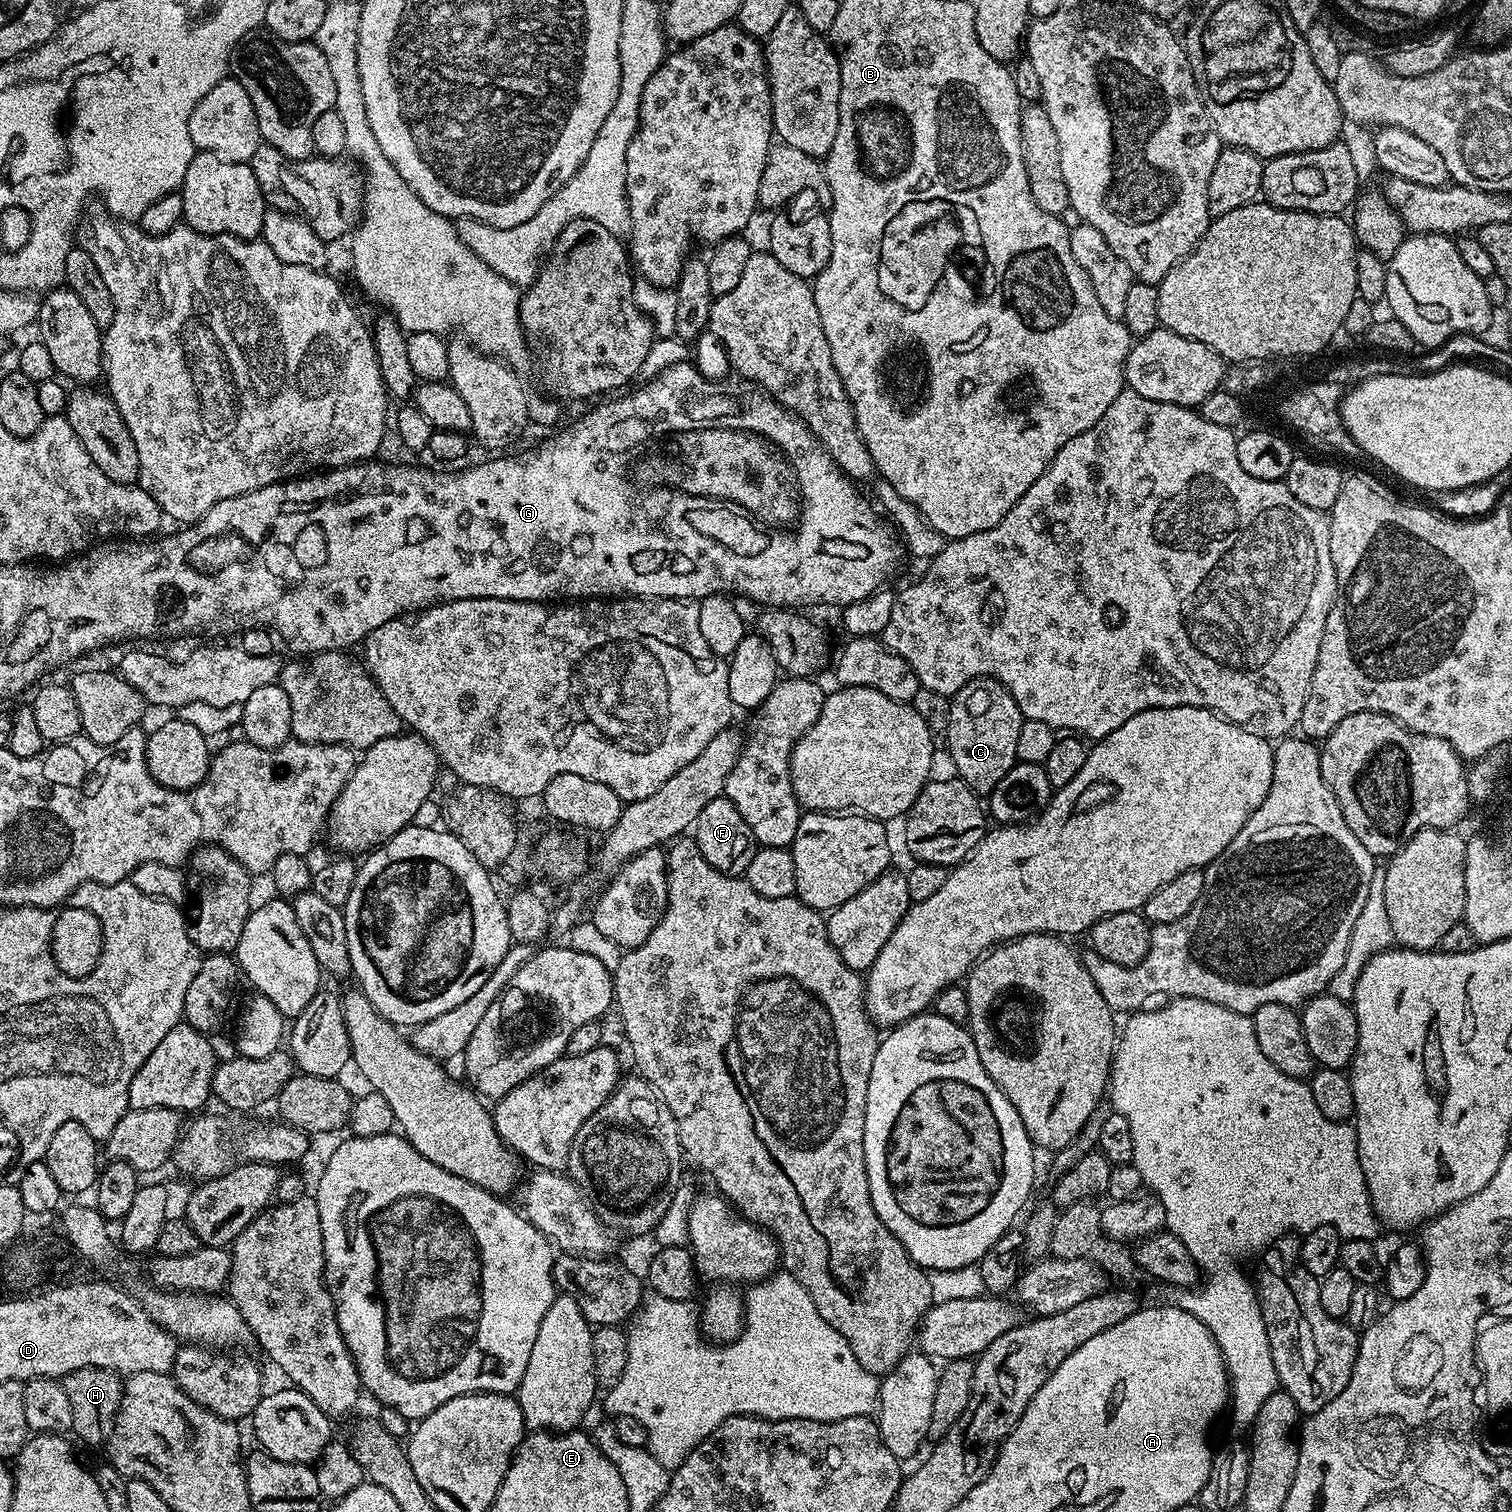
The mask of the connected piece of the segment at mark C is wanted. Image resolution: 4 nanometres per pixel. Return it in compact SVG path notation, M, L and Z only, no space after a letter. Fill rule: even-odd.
M991 678L971 680L951 697L951 701L946 741L952 764L956 767L955 775L973 792L990 793L1018 763L1018 730L1022 730L1024 715L1018 710L1007 688Z

